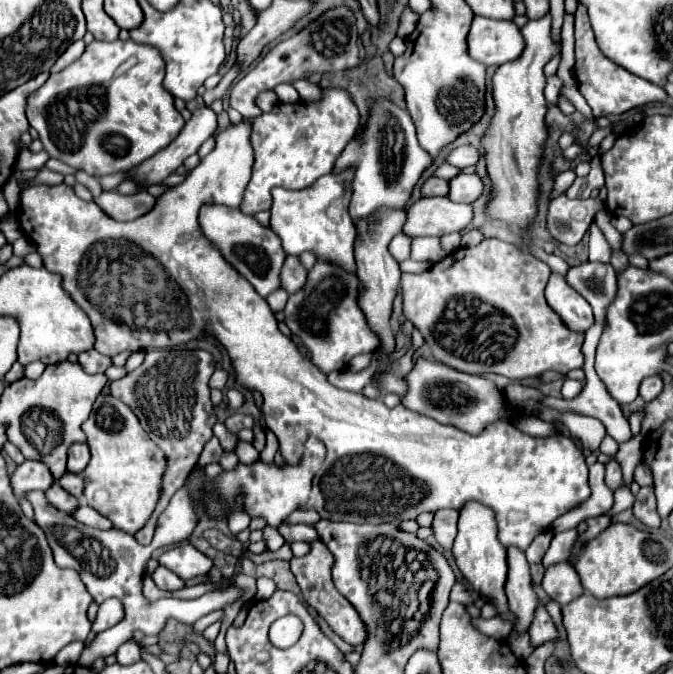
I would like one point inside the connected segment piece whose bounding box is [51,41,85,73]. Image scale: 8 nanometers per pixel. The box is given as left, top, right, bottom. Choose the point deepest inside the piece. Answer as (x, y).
(73, 51)

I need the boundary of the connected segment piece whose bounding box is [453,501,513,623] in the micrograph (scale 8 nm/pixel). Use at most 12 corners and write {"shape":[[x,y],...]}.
{"shape":[[459,511],[453,557],[471,587],[513,621],[507,551],[493,511]]}

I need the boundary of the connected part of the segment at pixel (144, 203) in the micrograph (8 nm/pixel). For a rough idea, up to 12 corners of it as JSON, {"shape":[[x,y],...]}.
{"shape":[[105,191],[95,203],[115,221],[147,215],[157,197]]}

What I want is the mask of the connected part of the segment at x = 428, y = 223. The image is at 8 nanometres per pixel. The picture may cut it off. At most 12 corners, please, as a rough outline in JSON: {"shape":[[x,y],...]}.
{"shape":[[427,197],[407,209],[407,237],[461,231],[471,205]]}

